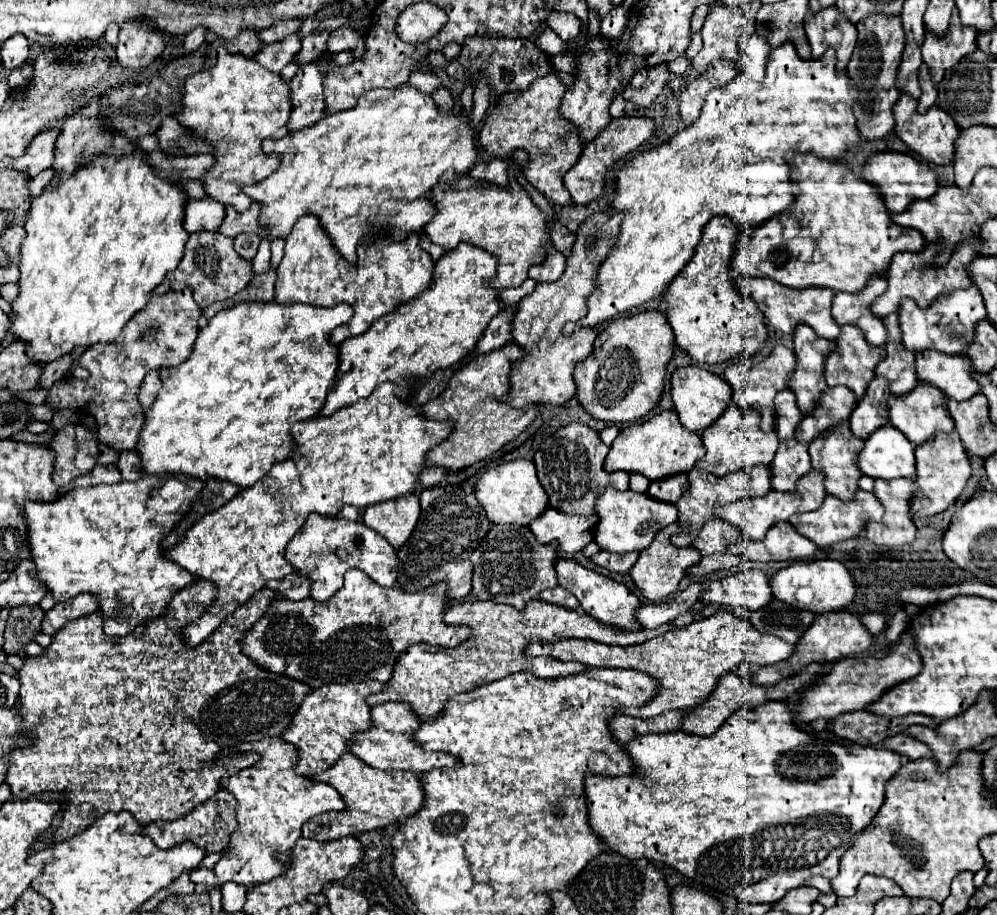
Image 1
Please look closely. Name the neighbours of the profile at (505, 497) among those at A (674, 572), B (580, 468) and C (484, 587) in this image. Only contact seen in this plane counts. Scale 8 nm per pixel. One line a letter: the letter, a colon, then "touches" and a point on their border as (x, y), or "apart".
A: apart
B: touches (540, 482)
C: touches (511, 524)

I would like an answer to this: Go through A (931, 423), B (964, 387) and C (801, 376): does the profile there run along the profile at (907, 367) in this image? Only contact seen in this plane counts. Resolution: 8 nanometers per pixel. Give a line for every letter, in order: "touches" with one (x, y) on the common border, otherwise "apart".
A: touches (909, 391)
B: touches (915, 368)
C: apart

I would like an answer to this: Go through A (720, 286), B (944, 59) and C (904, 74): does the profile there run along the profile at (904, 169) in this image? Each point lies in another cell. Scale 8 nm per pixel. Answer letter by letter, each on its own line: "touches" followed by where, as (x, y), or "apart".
A: apart
B: apart
C: apart

